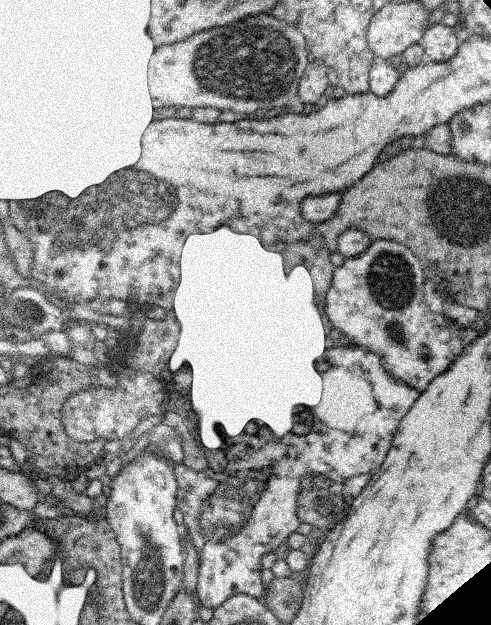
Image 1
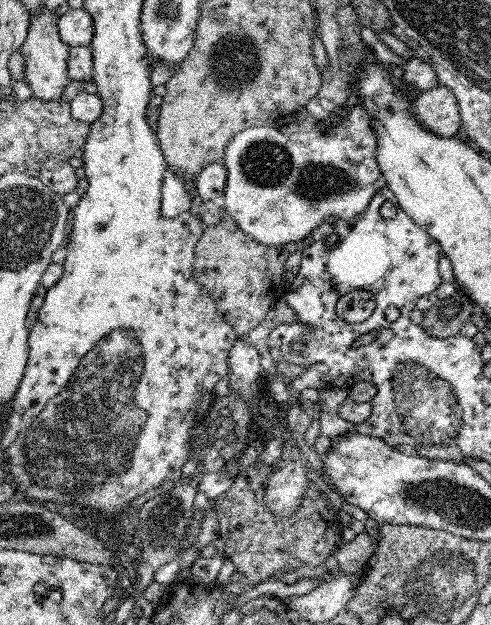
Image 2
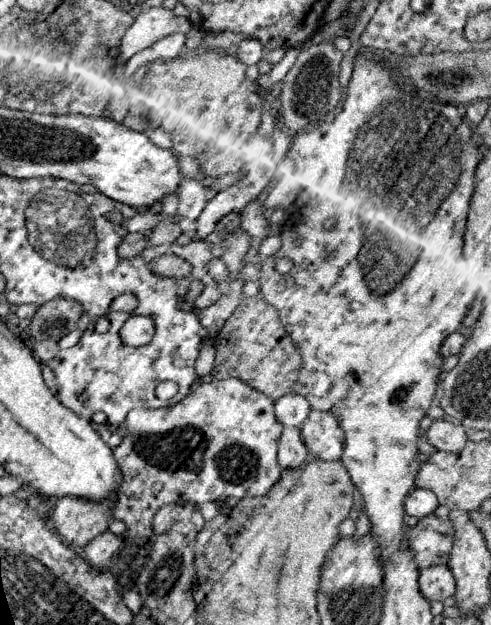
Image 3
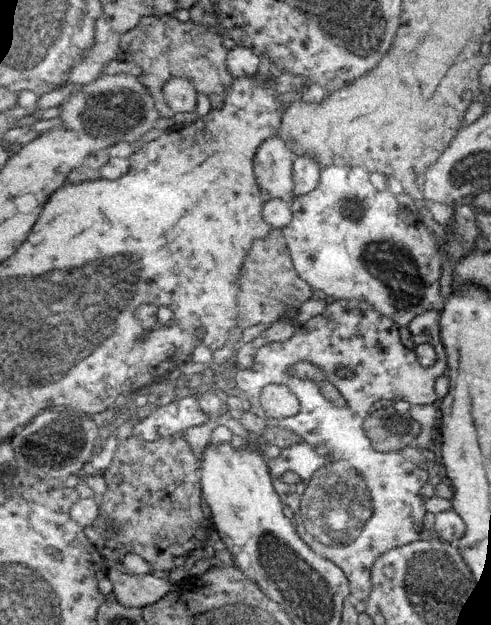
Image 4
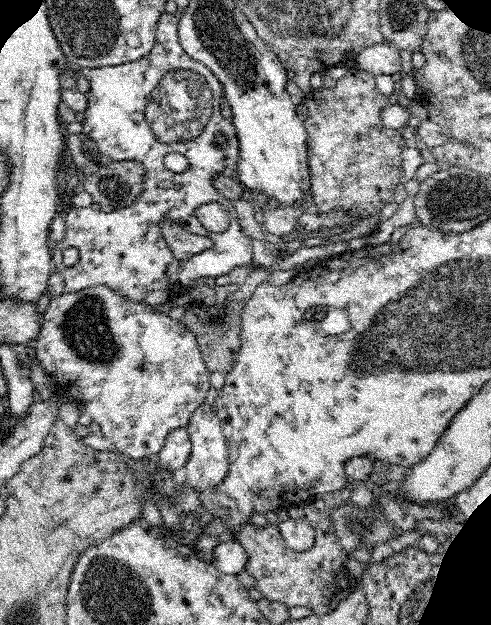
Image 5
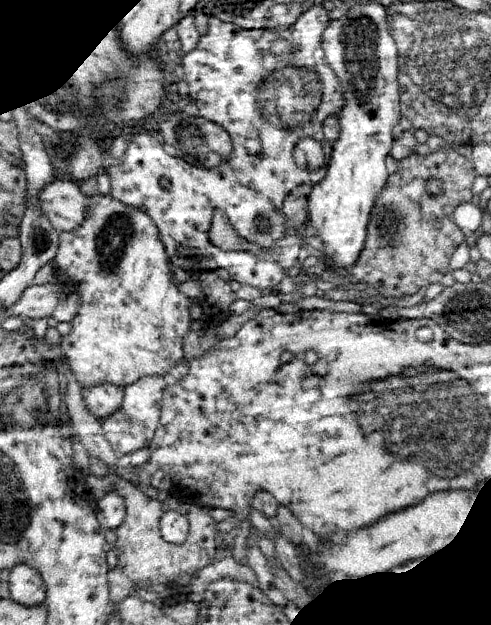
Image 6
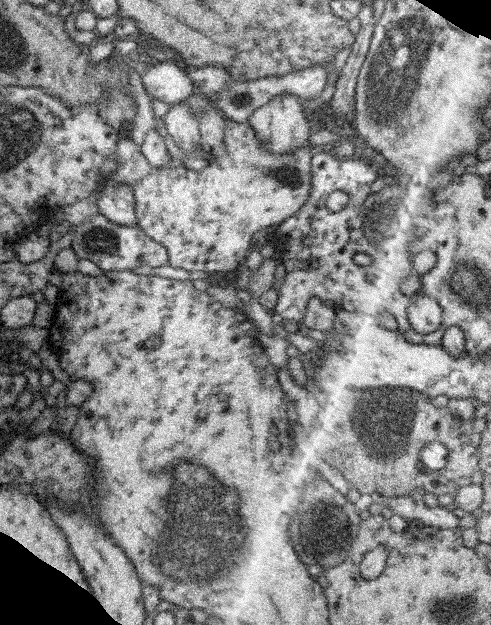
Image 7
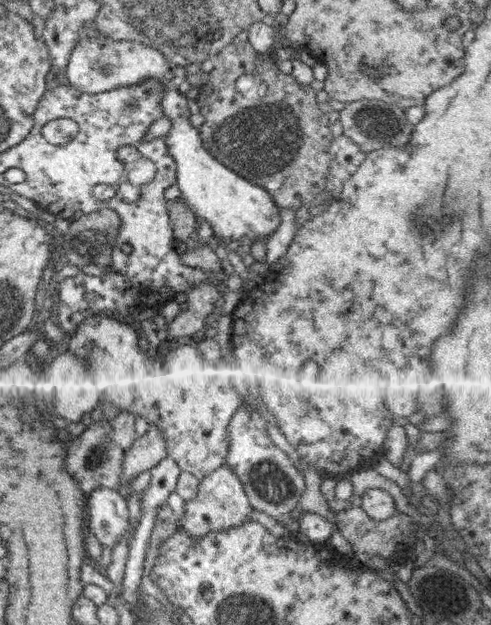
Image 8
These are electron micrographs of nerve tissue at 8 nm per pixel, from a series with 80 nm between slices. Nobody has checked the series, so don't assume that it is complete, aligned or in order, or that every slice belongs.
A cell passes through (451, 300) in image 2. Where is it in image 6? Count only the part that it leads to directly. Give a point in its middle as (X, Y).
(196, 141)

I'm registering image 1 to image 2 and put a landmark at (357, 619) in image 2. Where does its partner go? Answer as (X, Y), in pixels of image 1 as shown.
(14, 523)

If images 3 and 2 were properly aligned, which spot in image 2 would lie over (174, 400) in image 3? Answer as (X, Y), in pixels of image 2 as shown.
(328, 232)

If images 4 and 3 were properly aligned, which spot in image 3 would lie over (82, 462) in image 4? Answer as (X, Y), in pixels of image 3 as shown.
(278, 89)

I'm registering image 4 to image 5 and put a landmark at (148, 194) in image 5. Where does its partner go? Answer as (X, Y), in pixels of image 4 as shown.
(352, 416)

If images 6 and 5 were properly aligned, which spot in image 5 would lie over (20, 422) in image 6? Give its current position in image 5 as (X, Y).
(111, 523)

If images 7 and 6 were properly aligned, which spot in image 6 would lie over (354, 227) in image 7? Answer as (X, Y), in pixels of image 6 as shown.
(195, 180)

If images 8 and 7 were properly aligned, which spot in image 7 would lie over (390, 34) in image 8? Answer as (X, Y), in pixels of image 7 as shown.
(393, 604)

